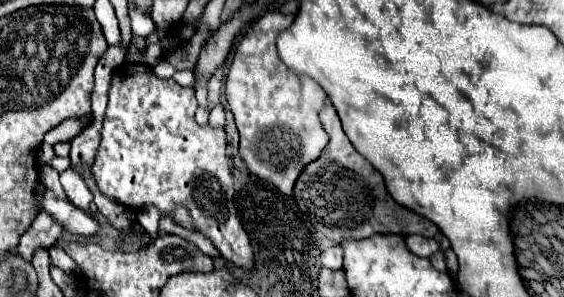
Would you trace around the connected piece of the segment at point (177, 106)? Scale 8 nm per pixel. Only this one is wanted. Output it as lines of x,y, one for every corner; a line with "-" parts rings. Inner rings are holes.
144,63
120,65
110,81
102,141
92,175
98,189
108,199
128,209
144,209
154,205
162,215
172,215
178,205
188,209
196,231
206,235
224,259
250,271
254,267
252,245
234,207
234,177
226,155
226,131
222,127
198,125
194,119
196,107
198,101
194,97
194,89
180,87
174,79
158,79

